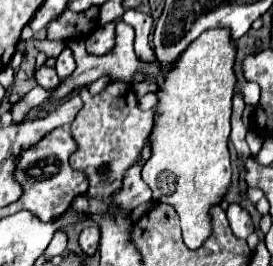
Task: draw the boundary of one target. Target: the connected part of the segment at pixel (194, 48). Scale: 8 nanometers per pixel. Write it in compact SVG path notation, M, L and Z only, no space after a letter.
M120 20L116 26L116 46L104 56L92 56L84 50L82 40L70 40L68 46L74 52L76 70L60 80L50 102L60 102L70 92L92 84L100 76L132 84L134 78L142 74L146 82L158 84L158 90L154 92L158 102L154 106L150 158L142 168L142 178L150 186L156 202L166 202L178 212L184 244L194 250L210 236L208 208L220 204L232 178L228 142L232 96L236 92L236 44L232 42L228 28L206 30L176 58L170 70L162 70L158 60L144 62L136 56L134 36L134 29Z

